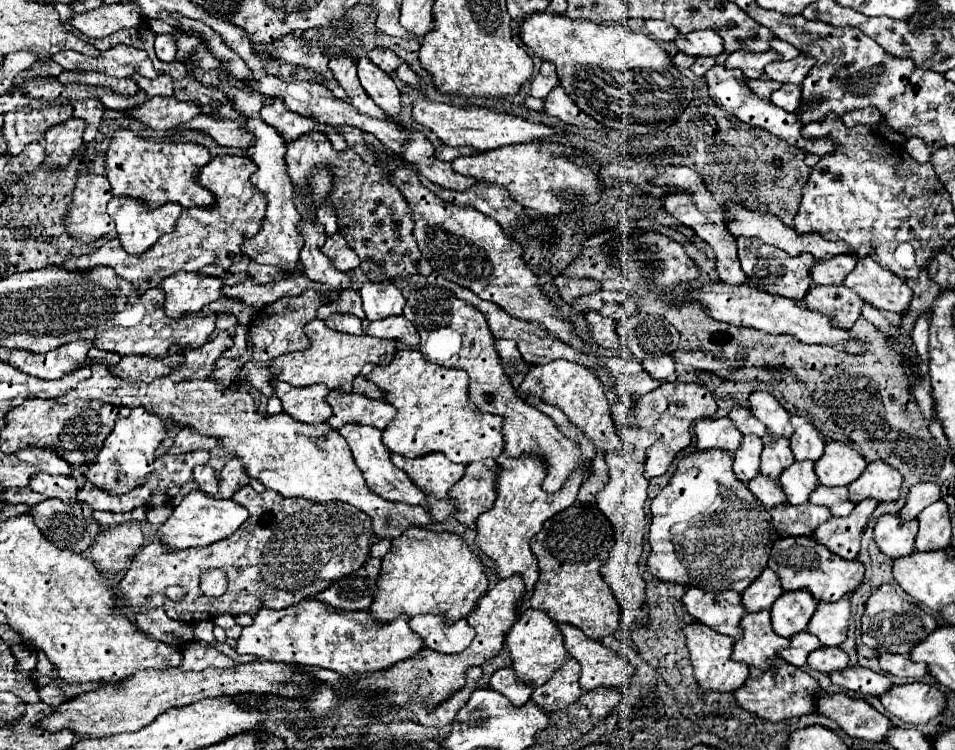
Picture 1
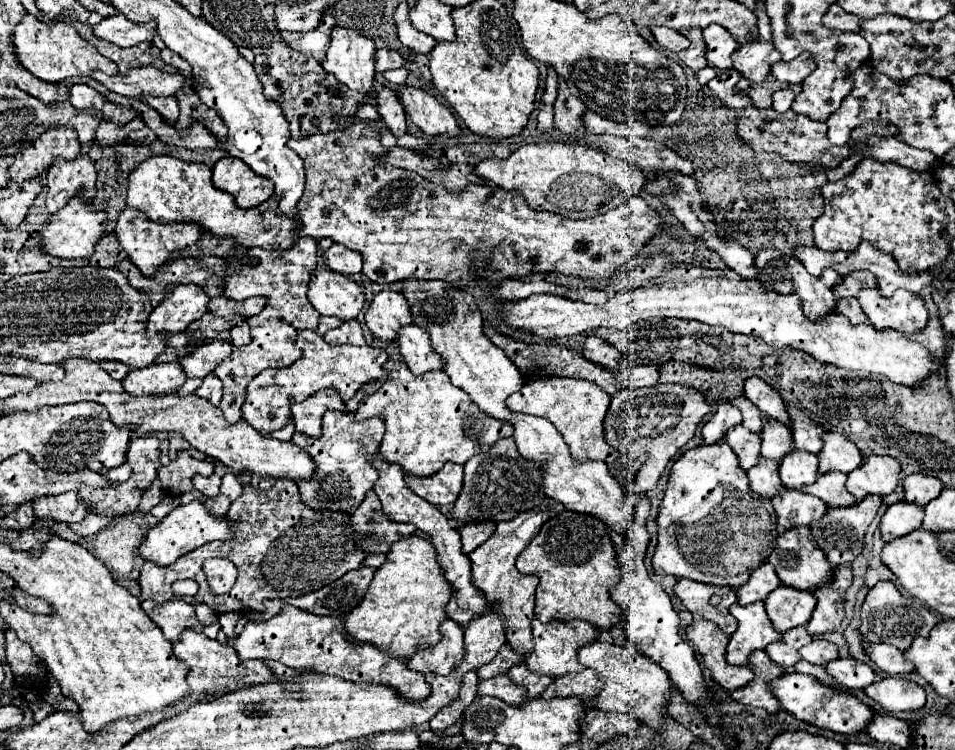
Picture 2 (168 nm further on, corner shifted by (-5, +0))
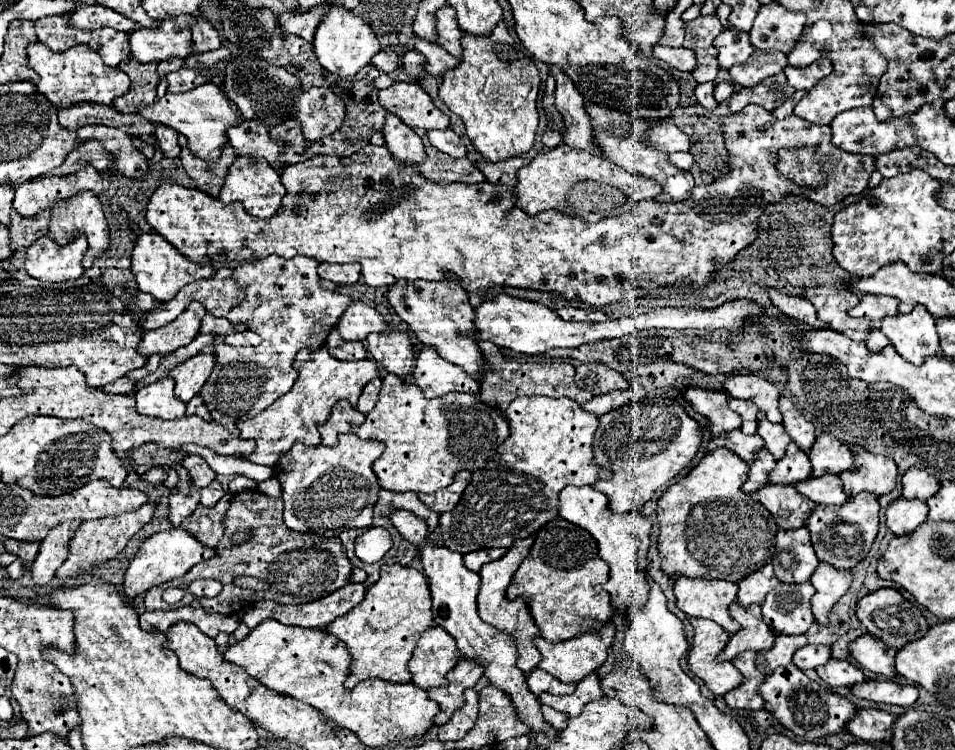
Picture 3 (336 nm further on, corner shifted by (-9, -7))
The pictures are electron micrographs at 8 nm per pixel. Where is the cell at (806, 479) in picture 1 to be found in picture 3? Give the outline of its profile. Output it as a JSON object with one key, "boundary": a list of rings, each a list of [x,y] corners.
{"boundary":[[[791,442],[787,446],[785,458],[779,460],[775,470],[769,474],[769,482],[779,486],[795,486],[799,482],[805,482],[807,478],[811,478],[809,456]]]}

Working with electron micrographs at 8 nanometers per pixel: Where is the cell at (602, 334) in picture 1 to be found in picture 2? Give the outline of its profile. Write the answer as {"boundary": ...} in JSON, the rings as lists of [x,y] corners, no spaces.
{"boundary":[[[589,337],[585,341],[585,349],[583,349],[581,355],[585,359],[591,359],[591,363],[599,363],[601,367],[607,367],[609,371],[619,369],[621,353],[615,347],[611,347],[607,341],[599,339],[599,337]]]}

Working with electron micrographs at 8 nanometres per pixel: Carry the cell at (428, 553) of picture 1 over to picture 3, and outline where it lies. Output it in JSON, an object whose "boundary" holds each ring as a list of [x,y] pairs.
{"boundary":[[[391,564],[381,566],[379,580],[369,586],[363,602],[355,606],[351,614],[337,618],[331,622],[327,632],[333,632],[339,640],[343,640],[353,656],[351,674],[345,680],[345,686],[351,688],[363,678],[383,678],[389,682],[409,682],[409,660],[413,658],[413,650],[417,646],[419,636],[433,626],[433,610],[431,610],[431,590],[423,572]]]}

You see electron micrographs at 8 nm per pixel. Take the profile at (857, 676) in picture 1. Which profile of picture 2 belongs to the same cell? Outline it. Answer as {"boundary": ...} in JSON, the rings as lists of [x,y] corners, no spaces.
{"boundary":[[[851,657],[833,659],[831,663],[825,665],[825,669],[835,681],[839,681],[847,689],[863,689],[867,683],[873,683],[877,679],[869,665],[855,661]]]}

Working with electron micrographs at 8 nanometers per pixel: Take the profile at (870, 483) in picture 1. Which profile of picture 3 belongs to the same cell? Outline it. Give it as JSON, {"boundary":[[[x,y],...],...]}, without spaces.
{"boundary":[[[871,452],[857,454],[853,460],[853,468],[855,470],[847,470],[839,476],[845,484],[845,494],[849,498],[857,496],[859,492],[873,492],[877,496],[883,496],[895,488],[897,466],[887,456]]]}

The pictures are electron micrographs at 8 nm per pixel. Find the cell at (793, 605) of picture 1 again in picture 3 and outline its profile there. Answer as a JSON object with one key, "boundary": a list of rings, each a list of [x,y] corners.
{"boundary":[[[811,582],[803,586],[781,584],[763,602],[763,618],[777,634],[797,636],[805,634],[815,622],[811,612],[811,596],[815,594]]]}

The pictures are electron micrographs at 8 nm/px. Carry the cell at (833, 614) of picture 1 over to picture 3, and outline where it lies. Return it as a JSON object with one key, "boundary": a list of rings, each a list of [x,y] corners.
{"boundary":[[[819,564],[819,570],[811,576],[815,586],[815,596],[811,598],[813,616],[817,624],[825,626],[829,622],[829,612],[835,602],[851,588],[851,572],[849,570],[831,570],[831,566]]]}

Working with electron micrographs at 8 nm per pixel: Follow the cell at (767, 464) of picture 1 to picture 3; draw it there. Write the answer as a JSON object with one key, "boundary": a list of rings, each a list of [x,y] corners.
{"boundary":[[[763,412],[759,414],[759,430],[757,434],[765,440],[765,448],[773,454],[773,458],[781,460],[785,456],[785,450],[787,450],[787,444],[791,442],[789,434],[785,432],[785,428],[781,424],[773,424],[769,422]]]}

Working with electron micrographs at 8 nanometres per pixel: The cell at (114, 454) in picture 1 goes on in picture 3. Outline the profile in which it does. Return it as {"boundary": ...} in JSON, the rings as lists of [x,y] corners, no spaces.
{"boundary":[[[147,502],[143,506],[139,506],[133,512],[123,512],[117,516],[105,516],[105,518],[97,518],[97,520],[85,520],[79,524],[79,528],[75,530],[75,536],[71,540],[69,546],[69,558],[63,562],[63,566],[57,570],[57,576],[61,580],[55,580],[57,586],[69,586],[73,584],[73,576],[79,576],[83,572],[91,572],[91,568],[95,568],[97,564],[115,558],[127,544],[127,540],[131,536],[135,536],[153,516],[155,510],[155,502]]]}

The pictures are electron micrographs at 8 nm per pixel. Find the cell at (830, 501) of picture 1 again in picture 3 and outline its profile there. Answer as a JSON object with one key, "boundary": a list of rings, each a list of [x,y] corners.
{"boundary":[[[823,474],[819,478],[809,478],[807,482],[801,482],[799,486],[795,486],[797,492],[801,492],[803,496],[807,496],[809,500],[817,502],[817,504],[845,504],[849,498],[843,490],[843,482],[839,476],[835,474]]]}

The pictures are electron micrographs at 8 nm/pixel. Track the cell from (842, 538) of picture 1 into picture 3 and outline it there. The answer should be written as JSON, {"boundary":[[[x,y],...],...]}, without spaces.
{"boundary":[[[857,494],[847,504],[839,506],[815,506],[811,518],[807,520],[807,528],[811,532],[811,542],[817,552],[817,558],[837,570],[851,570],[857,566],[871,550],[871,544],[877,536],[879,526],[879,502],[875,494]]]}

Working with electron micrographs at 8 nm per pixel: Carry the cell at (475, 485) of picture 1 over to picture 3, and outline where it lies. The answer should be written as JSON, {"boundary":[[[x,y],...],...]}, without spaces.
{"boundary":[[[483,548],[483,550],[475,550],[475,552],[469,552],[463,556],[465,560],[465,566],[471,568],[473,572],[479,572],[479,568],[485,564],[485,562],[491,562],[491,560],[497,560],[505,554],[507,550],[505,548]]]}

